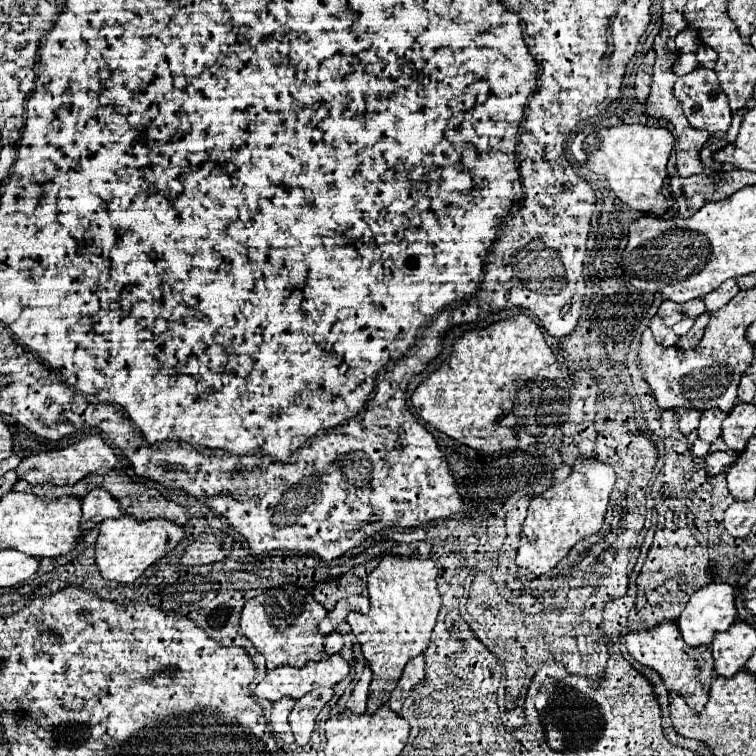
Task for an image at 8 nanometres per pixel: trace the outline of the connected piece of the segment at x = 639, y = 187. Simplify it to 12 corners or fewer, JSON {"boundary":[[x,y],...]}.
{"boundary":[[620,125],[578,133],[578,163],[630,209],[660,217],[674,137]]}

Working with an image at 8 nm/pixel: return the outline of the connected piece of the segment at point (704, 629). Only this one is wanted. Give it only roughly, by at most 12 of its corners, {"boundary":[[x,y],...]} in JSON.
{"boundary":[[734,587],[698,589],[678,619],[688,647],[736,621]]}

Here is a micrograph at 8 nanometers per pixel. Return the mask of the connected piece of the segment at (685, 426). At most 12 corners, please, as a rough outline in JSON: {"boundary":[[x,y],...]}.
{"boundary":[[678,407],[680,431],[688,435],[698,427],[700,411]]}

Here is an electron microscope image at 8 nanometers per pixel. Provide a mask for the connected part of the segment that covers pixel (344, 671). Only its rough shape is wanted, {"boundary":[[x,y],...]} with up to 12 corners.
{"boundary":[[340,655],[278,667],[256,687],[258,699],[300,699],[334,687],[350,667]]}

